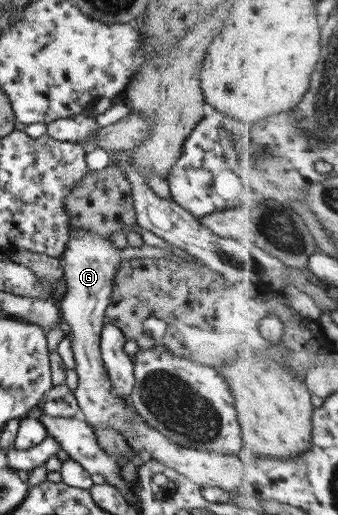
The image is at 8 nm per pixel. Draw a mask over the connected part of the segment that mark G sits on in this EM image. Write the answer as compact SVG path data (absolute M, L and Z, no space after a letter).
M69 231L69 240L59 257L63 268L62 278L65 280L66 291L59 301L62 326L66 329L70 339L71 351L74 359L74 371L77 375L77 386L72 392L75 403L83 412L87 425L93 427L111 427L114 432L124 436L129 449L144 453L144 458L161 462L164 466L175 470L179 475L191 480L201 488L221 488L224 492L235 496L244 487L254 483L253 465L244 465L237 454L192 450L178 447L163 435L158 434L144 422L133 408L130 400L119 400L111 392L111 380L100 357L100 332L105 321L104 314L107 305L111 303L111 283L117 265L125 259L133 258L161 258L172 255L170 247L141 247L127 246L123 250L115 248L107 239L101 239L86 231Z

